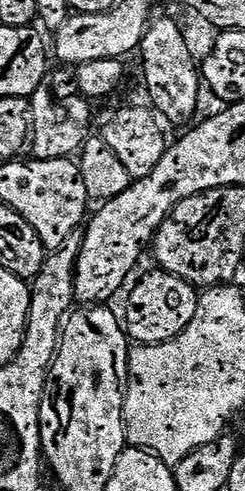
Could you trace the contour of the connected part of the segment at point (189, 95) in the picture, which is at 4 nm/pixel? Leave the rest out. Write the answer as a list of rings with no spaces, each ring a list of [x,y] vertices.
[[[154,17],[141,41],[140,54],[141,70],[145,73],[145,90],[153,101],[152,109],[169,122],[192,123],[198,117],[197,101],[203,91],[203,74],[199,62],[192,58],[187,48],[182,23],[178,19]]]

